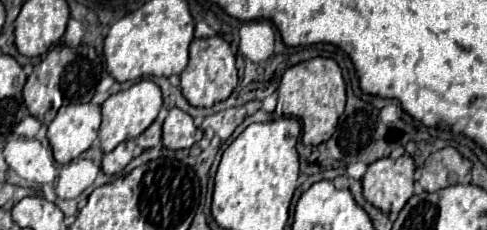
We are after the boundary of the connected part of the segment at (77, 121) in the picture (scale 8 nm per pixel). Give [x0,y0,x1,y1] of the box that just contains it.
[48,103,100,165]

